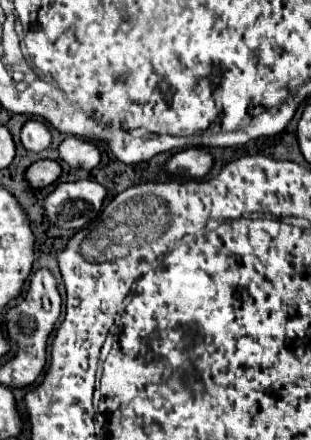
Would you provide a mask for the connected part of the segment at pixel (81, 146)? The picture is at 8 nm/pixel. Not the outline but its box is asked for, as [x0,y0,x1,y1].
[58,137,100,171]

